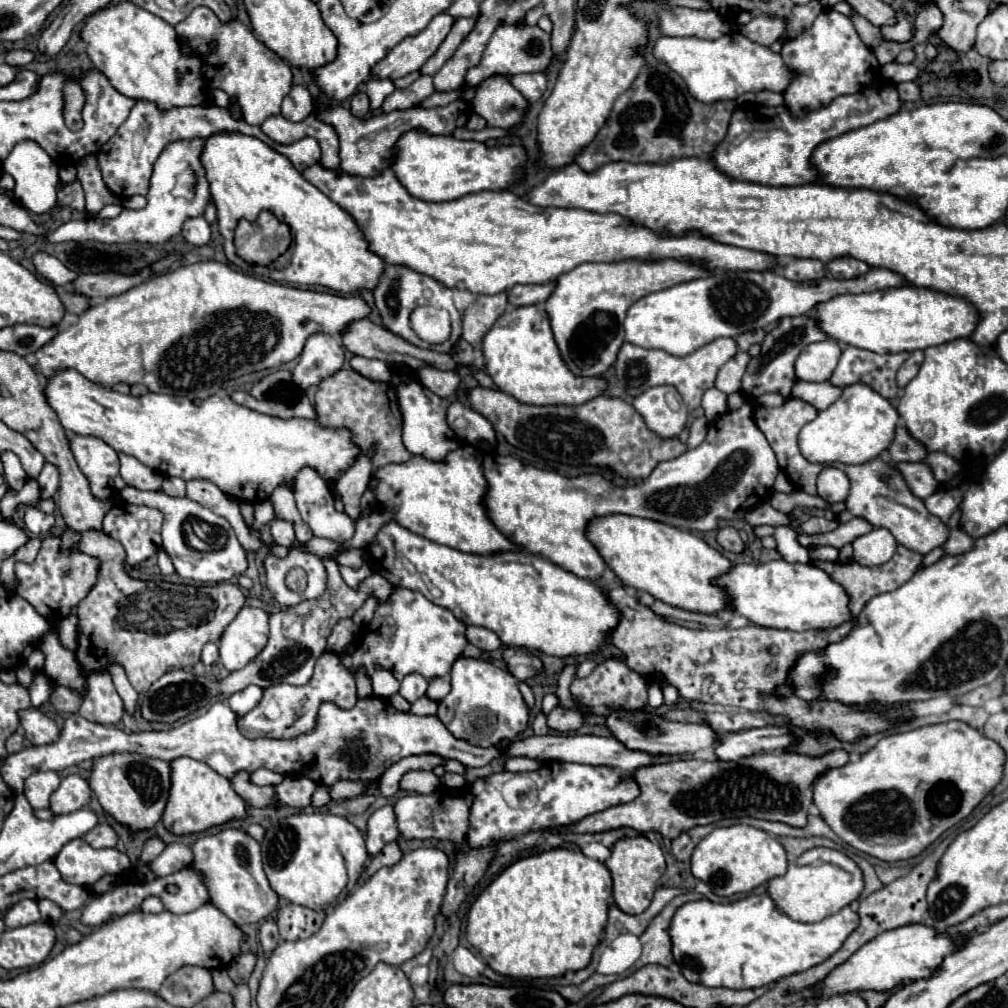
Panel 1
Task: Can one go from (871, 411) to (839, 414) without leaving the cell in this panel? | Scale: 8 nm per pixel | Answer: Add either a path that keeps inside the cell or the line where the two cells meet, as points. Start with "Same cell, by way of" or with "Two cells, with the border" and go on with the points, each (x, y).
Same cell, by way of (868, 417)

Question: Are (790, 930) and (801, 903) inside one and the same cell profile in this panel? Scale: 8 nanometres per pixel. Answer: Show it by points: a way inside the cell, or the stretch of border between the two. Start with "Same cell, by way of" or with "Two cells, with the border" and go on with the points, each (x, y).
Two cells, with the border (767, 893), (770, 894), (771, 900), (773, 900), (779, 910), (782, 910), (789, 918), (799, 922), (820, 922), (823, 918), (836, 914), (840, 910)

